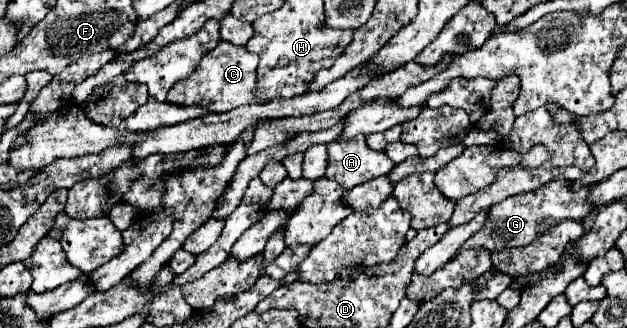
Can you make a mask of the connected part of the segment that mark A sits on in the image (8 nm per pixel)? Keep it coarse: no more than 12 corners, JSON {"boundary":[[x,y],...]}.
{"boundary":[[364,136],[328,144],[326,176],[352,190],[394,162]]}

